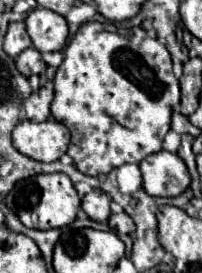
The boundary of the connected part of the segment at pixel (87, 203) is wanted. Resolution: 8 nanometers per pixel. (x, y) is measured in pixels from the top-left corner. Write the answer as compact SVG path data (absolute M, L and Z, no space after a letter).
M98 189L90 191L88 195L82 197L82 209L86 211L86 215L98 223L108 221L110 217L110 197Z

